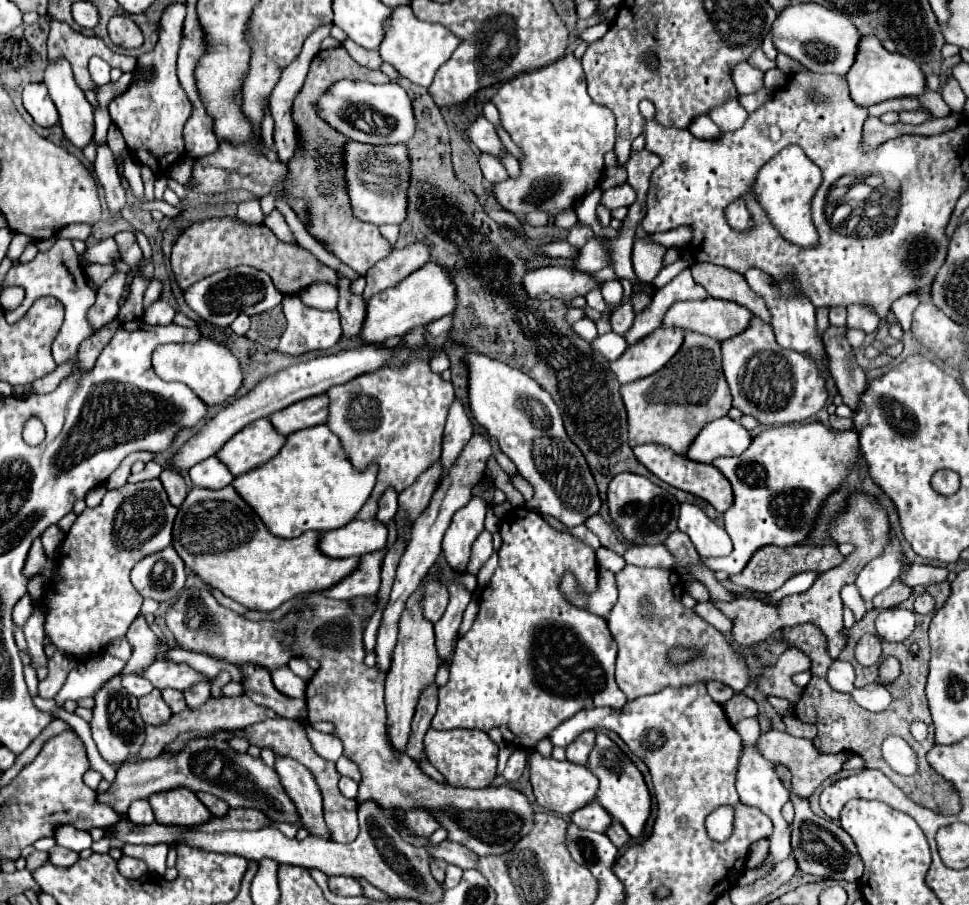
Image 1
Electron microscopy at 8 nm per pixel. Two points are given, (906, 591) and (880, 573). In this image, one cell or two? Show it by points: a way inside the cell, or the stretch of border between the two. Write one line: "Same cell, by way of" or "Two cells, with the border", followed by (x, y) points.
Two cells, with the border (871, 608), (874, 597), (891, 586), (901, 576)

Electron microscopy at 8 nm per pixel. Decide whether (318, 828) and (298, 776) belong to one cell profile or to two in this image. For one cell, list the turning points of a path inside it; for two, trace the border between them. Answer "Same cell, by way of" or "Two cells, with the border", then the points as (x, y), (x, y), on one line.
Same cell, by way of (295, 784)

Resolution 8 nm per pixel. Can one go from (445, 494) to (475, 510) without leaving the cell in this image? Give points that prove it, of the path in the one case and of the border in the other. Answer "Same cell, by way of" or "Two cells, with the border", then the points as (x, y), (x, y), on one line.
Two cells, with the border (442, 551), (442, 541), (447, 528), (451, 525), (455, 512), (466, 506), (472, 497)

